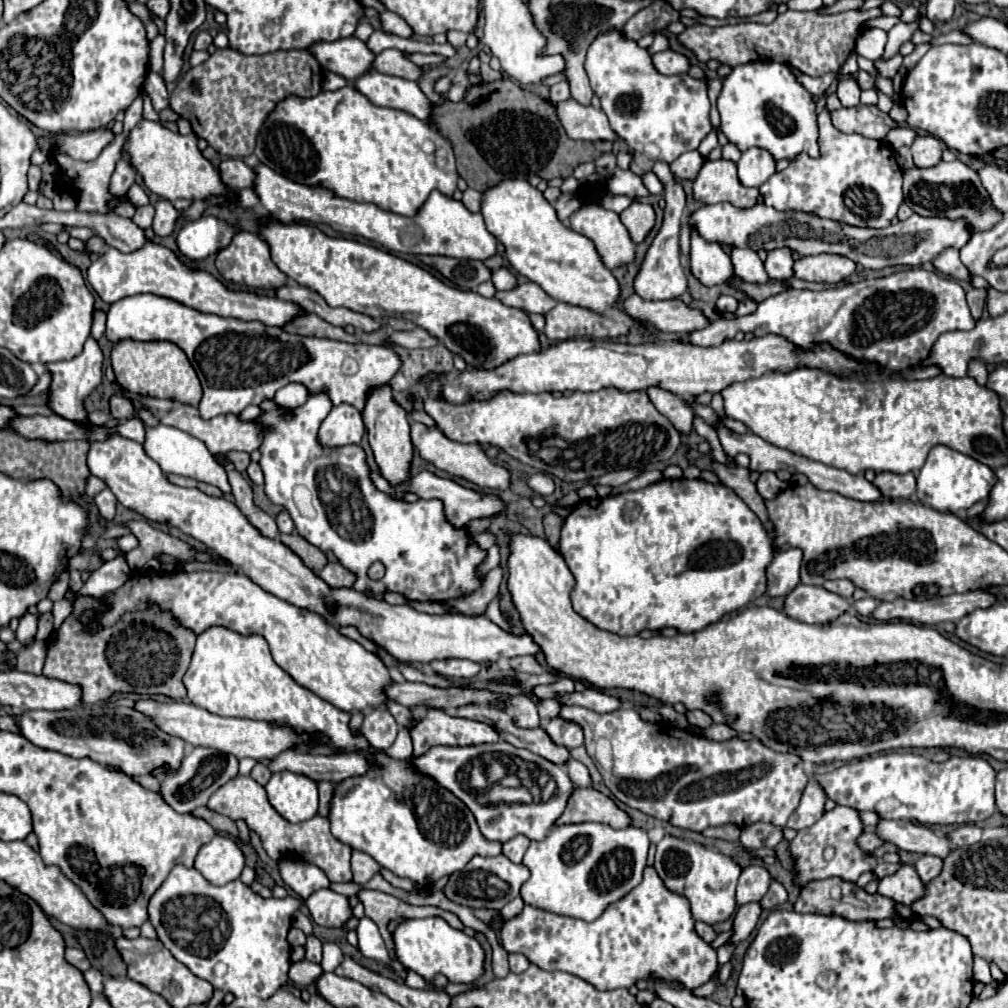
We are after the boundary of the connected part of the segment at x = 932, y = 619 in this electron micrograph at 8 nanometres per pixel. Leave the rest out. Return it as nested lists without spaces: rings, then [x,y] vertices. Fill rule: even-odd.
[[[968,591],[962,595],[948,595],[948,597],[934,597],[926,601],[908,601],[896,599],[892,603],[880,603],[872,617],[878,621],[908,621],[920,625],[938,625],[944,621],[956,623],[966,613],[972,613],[976,607],[990,607],[998,601],[996,595],[986,591]]]

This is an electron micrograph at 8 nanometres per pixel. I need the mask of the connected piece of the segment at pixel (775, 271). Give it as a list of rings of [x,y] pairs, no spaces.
[[[786,247],[784,249],[776,249],[776,251],[770,251],[768,253],[768,259],[764,263],[766,273],[770,275],[770,279],[776,279],[776,281],[782,281],[782,279],[792,277],[792,265],[794,265],[792,251],[786,249]]]

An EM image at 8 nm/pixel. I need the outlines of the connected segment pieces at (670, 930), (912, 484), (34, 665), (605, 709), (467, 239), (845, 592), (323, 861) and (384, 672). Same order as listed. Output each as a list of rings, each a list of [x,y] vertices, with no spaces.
[[[646,867],[644,881],[634,887],[624,899],[612,903],[596,921],[586,923],[572,917],[562,917],[542,909],[526,905],[520,915],[506,921],[500,931],[500,943],[508,953],[522,953],[530,963],[546,971],[568,971],[596,985],[598,989],[618,989],[632,987],[638,979],[646,979],[650,973],[656,973],[664,979],[676,979],[688,989],[704,985],[716,973],[716,951],[704,943],[694,931],[694,917],[690,913],[690,903],[666,889],[662,879],[656,875],[654,867]]]
[[[878,473],[874,485],[886,499],[910,499],[916,493],[916,479],[912,473]]]
[[[14,641],[14,643],[8,643],[8,651],[16,657],[16,669],[18,671],[32,673],[32,675],[40,675],[42,673],[42,667],[44,667],[44,659],[40,655],[44,655],[46,647],[44,643],[38,643],[34,645],[34,653],[30,649],[26,649],[22,643]]]
[[[586,689],[582,693],[574,691],[572,695],[564,695],[558,701],[566,703],[566,705],[580,705],[580,707],[586,707],[586,709],[596,711],[596,713],[610,713],[610,711],[620,709],[620,701],[616,697],[604,695],[596,689]]]
[[[264,163],[252,165],[254,171],[254,193],[268,213],[280,223],[326,223],[334,231],[360,235],[368,241],[382,245],[388,251],[412,253],[412,255],[446,255],[446,257],[466,257],[466,259],[488,259],[496,255],[496,237],[486,229],[482,213],[470,213],[462,201],[432,191],[428,201],[420,207],[416,217],[394,215],[382,211],[370,203],[354,203],[340,199],[324,187],[306,187],[278,175]]]
[[[834,579],[834,581],[826,581],[826,583],[824,583],[824,589],[832,591],[832,593],[836,593],[836,595],[840,595],[840,597],[850,599],[856,587],[854,587],[854,583],[850,583],[848,579]]]
[[[238,775],[236,779],[232,779],[226,785],[222,785],[210,797],[208,809],[216,811],[220,815],[226,815],[232,821],[244,819],[248,829],[252,829],[262,839],[262,845],[264,845],[266,853],[272,859],[276,859],[276,861],[280,861],[280,859],[298,859],[298,861],[312,863],[312,865],[320,867],[332,883],[348,883],[348,881],[352,881],[352,871],[350,871],[350,853],[352,853],[352,849],[332,837],[328,819],[316,815],[310,821],[304,821],[304,823],[298,823],[298,825],[288,823],[286,819],[282,819],[276,813],[276,809],[266,799],[264,787],[258,785],[252,777]]]
[[[132,571],[122,587],[98,599],[106,609],[102,613],[98,613],[98,609],[86,609],[80,617],[80,623],[88,633],[98,631],[100,627],[112,627],[124,613],[144,611],[146,607],[156,605],[160,611],[168,611],[180,627],[190,629],[196,635],[214,625],[230,627],[240,635],[262,635],[272,651],[274,661],[298,685],[310,689],[342,711],[362,711],[366,707],[388,703],[382,689],[390,685],[392,679],[384,663],[374,653],[340,635],[338,629],[324,621],[318,613],[286,603],[284,599],[258,587],[242,573],[176,571],[172,575],[150,575],[150,571]]]

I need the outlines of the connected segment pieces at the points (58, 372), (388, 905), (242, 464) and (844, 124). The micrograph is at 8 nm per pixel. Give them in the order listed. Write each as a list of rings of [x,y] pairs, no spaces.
[[[94,337],[86,339],[84,343],[84,349],[74,357],[74,359],[68,359],[68,361],[58,361],[58,363],[46,363],[46,371],[52,375],[52,383],[50,383],[50,395],[48,395],[48,407],[68,419],[68,421],[74,421],[76,425],[90,425],[88,421],[88,411],[84,407],[84,399],[92,393],[92,389],[96,389],[102,381],[102,361],[104,361],[104,355],[98,347],[98,341]]]
[[[360,891],[358,893],[360,901],[364,903],[366,907],[366,917],[372,919],[378,929],[380,929],[380,935],[382,936],[386,947],[390,947],[390,955],[394,959],[394,943],[392,936],[388,932],[388,923],[394,921],[394,919],[414,919],[414,917],[432,917],[432,915],[440,915],[444,917],[452,927],[463,931],[465,926],[460,923],[460,919],[452,913],[446,913],[438,907],[414,907],[414,905],[408,905],[408,903],[402,903],[400,899],[392,897],[392,895],[386,895],[382,891]]]
[[[228,451],[226,455],[214,455],[214,459],[218,459],[218,463],[230,461],[234,465],[234,469],[240,473],[246,473],[246,467],[250,463],[250,455],[242,453],[242,451]]]
[[[856,105],[848,109],[842,107],[832,111],[832,123],[842,133],[858,133],[876,141],[886,141],[888,131],[898,127],[898,123],[888,117],[888,113],[882,113],[874,105]]]

